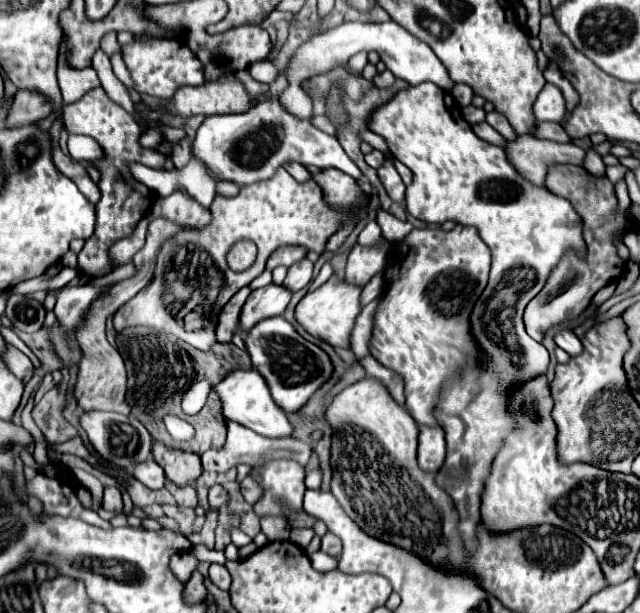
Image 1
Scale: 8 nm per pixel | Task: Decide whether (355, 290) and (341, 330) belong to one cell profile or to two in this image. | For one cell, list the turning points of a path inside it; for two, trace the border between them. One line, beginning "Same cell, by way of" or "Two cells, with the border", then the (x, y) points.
Same cell, by way of (346, 310)

